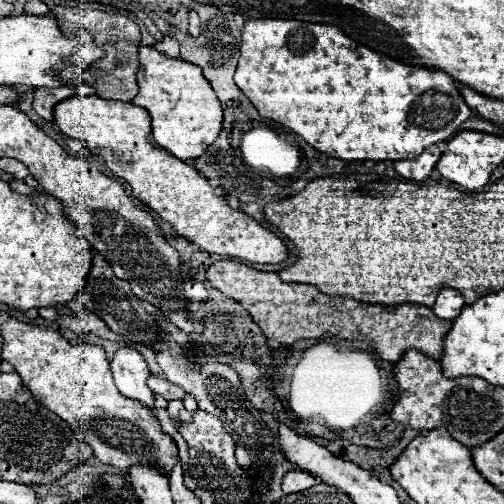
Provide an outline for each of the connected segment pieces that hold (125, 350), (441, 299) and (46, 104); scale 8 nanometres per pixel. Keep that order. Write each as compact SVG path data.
M130 345L120 347L110 361L110 369L114 375L116 387L122 395L138 399L146 407L154 407L154 393L146 385L150 371L144 357L134 347Z
M444 287L444 289L440 289L436 305L432 307L432 311L440 319L450 319L452 321L454 317L458 317L458 313L462 311L462 307L464 307L464 297L456 289Z
M60 85L60 87L38 87L34 91L34 111L46 119L46 121L52 121L52 109L56 103L60 103L62 99L74 95L74 93L80 93L80 95L90 95L90 87L84 87L84 89L70 89L66 85Z

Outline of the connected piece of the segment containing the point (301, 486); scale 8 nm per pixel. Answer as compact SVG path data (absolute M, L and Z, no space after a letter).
M294 469L294 471L288 471L282 479L282 491L288 495L288 493L294 493L294 491L304 491L308 487L312 487L316 483L314 475L312 473L306 473L302 469Z

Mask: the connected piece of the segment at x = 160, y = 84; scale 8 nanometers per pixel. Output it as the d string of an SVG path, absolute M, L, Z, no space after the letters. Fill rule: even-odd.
M140 47L140 67L138 85L140 93L134 97L134 105L144 107L152 117L154 141L172 153L174 157L188 161L198 159L204 149L214 143L222 127L222 107L220 101L204 79L202 69L182 59L170 59L158 53L154 47Z

